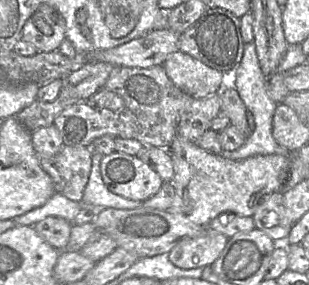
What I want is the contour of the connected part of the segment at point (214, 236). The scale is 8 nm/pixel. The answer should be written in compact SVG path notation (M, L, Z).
M207 229L202 236L179 242L167 254L181 269L204 268L216 261L228 240L222 233Z

